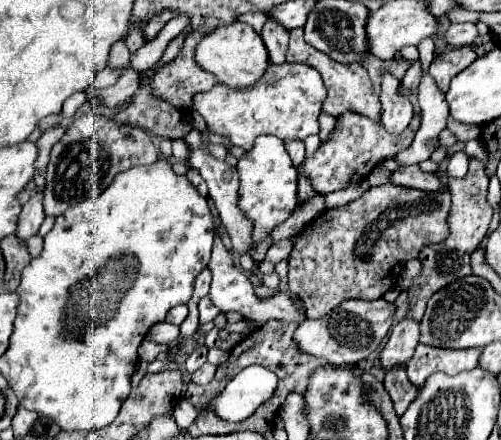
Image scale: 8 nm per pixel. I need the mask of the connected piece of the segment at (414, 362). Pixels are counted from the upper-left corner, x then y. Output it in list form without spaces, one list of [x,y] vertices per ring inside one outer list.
[[[419,343],[415,349],[415,355],[407,363],[407,375],[415,387],[421,387],[423,381],[435,373],[443,371],[447,375],[459,373],[459,371],[469,371],[479,365],[483,347],[475,349],[439,349],[431,345]]]

